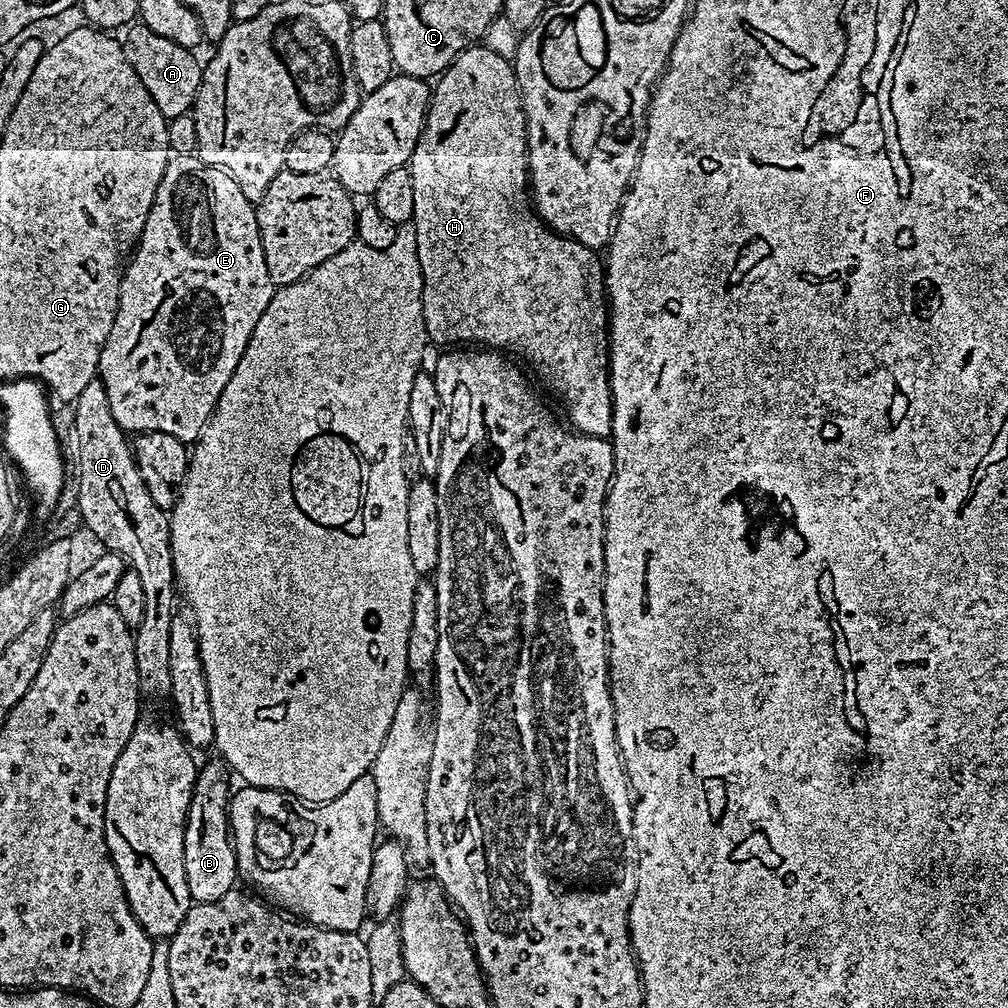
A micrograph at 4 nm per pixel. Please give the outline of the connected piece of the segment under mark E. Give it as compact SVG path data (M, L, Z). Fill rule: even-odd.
M173 155L162 174L162 182L158 182L158 190L154 194L154 202L146 218L146 226L142 230L140 239L136 241L135 249L120 277L120 297L116 317L110 326L110 334L106 338L104 348L100 351L98 379L105 386L109 412L113 415L114 422L128 434L161 432L185 442L196 441L212 416L212 411L216 409L222 390L226 390L226 382L230 382L230 374L234 374L254 334L254 326L258 326L258 318L262 318L266 306L270 306L273 291L270 270L266 270L266 254L262 254L262 238L258 230L256 210L253 201L248 200L246 194L242 194L242 186L238 186L235 178L224 169L201 162L199 155Z

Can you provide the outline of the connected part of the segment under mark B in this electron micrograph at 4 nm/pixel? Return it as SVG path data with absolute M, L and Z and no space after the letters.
M223 763L208 764L196 774L196 784L192 787L192 797L188 807L188 817L184 823L184 865L186 866L186 886L190 886L193 902L218 902L222 894L237 887L236 852L232 848L232 833L228 827L228 801L230 772Z

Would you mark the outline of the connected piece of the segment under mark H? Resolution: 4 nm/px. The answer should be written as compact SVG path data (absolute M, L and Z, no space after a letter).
M483 46L466 48L452 59L452 67L441 72L435 84L424 129L406 165L412 179L414 214L410 222L416 227L414 260L416 256L420 263L420 301L427 339L448 344L444 346L465 340L468 346L487 346L529 360L568 407L567 423L575 431L584 436L611 437L605 269L596 261L593 249L559 236L530 207L528 131L513 61Z

